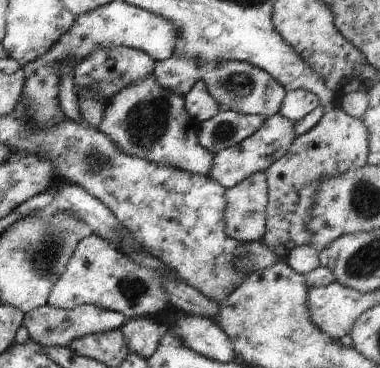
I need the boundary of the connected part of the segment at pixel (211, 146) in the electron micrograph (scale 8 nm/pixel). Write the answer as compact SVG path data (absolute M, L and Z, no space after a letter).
M220 111L214 118L199 124L198 142L208 152L219 153L255 135L265 120L267 119L260 115Z

